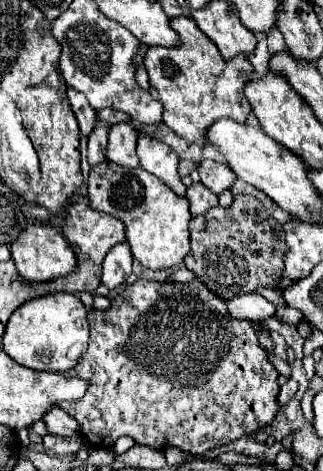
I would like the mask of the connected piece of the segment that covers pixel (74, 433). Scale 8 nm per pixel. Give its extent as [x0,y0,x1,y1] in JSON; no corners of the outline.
[43,407,81,437]

